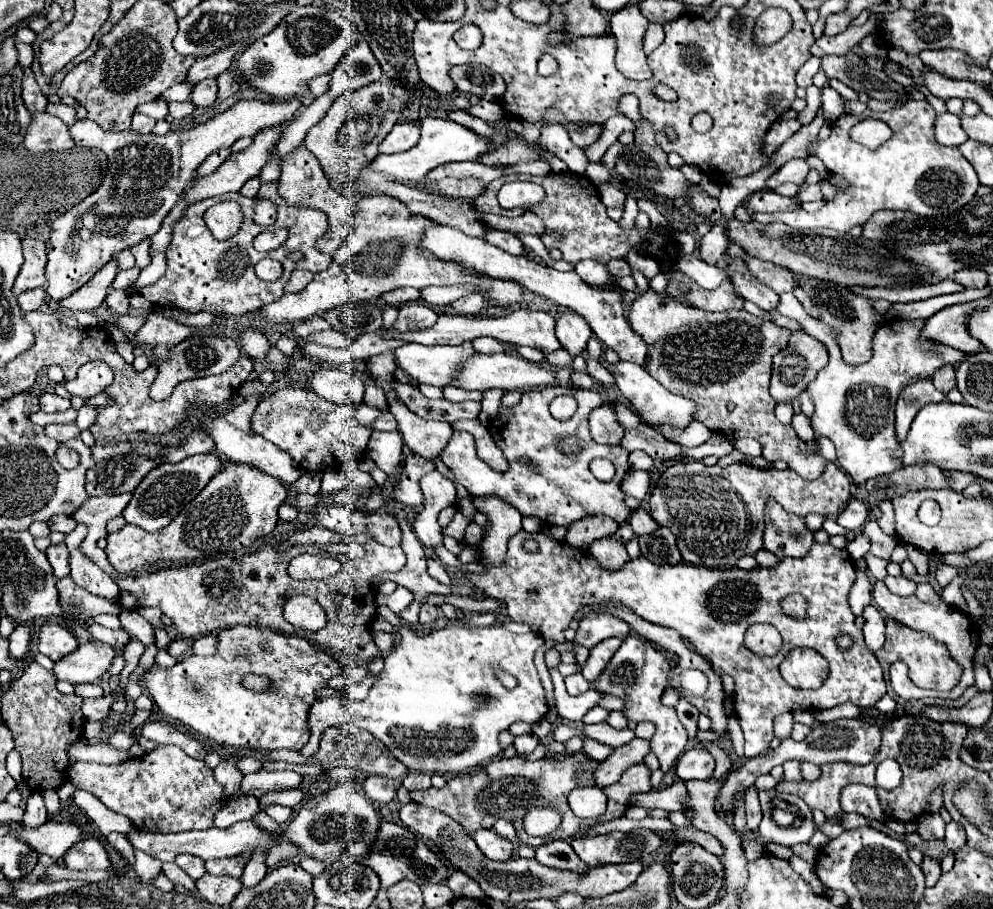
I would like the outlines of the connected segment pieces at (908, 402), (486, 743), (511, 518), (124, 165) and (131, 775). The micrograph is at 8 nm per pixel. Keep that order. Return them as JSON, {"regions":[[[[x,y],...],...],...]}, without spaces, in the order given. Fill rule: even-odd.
{"regions":[[[[929,379],[927,381],[917,381],[913,385],[907,385],[901,391],[901,395],[897,399],[897,405],[895,405],[897,441],[899,443],[905,441],[907,433],[909,433],[909,427],[911,427],[911,421],[919,413],[921,407],[925,407],[929,403],[939,403],[943,399],[945,399],[945,395],[941,391],[937,391]]],[[[451,623],[445,629],[433,631],[425,637],[419,637],[407,626],[402,626],[400,632],[403,633],[403,641],[393,653],[385,657],[385,667],[369,689],[367,699],[359,703],[343,703],[339,697],[315,699],[309,711],[311,737],[307,745],[299,751],[303,753],[303,757],[313,757],[319,751],[321,733],[329,725],[341,725],[351,721],[375,735],[411,771],[459,773],[485,765],[501,755],[497,735],[503,729],[509,729],[511,723],[537,723],[547,715],[549,707],[545,691],[534,664],[535,651],[544,644],[544,639],[537,633],[531,631],[525,635],[517,635],[501,625],[465,627],[459,623]],[[497,669],[503,669],[505,673],[513,675],[517,679],[517,687],[505,689],[495,673]]],[[[495,495],[473,497],[473,505],[477,511],[485,513],[489,521],[481,541],[483,561],[501,565],[507,553],[507,541],[521,529],[521,513]]],[[[299,97],[285,101],[241,99],[235,107],[219,113],[203,125],[187,131],[169,131],[163,137],[153,133],[141,137],[129,131],[103,131],[89,119],[75,121],[75,125],[69,127],[69,133],[77,145],[103,151],[109,163],[101,185],[51,225],[47,243],[49,261],[45,267],[47,295],[55,301],[69,297],[93,279],[93,275],[119,251],[155,235],[205,157],[217,149],[231,147],[241,137],[255,137],[269,127],[289,123],[301,105],[303,101]]],[[[175,745],[158,746],[143,757],[133,757],[117,765],[99,765],[99,763],[77,763],[69,765],[65,771],[67,779],[89,793],[93,793],[107,809],[121,813],[133,821],[135,827],[151,833],[178,833],[191,829],[209,829],[215,827],[213,817],[225,805],[225,791],[213,777],[213,771],[205,761],[193,759]]]]}

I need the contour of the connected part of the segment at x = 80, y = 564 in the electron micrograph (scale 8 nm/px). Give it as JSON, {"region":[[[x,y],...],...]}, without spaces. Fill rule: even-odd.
{"region":[[[77,525],[65,539],[67,549],[69,549],[69,565],[71,565],[71,577],[73,581],[87,589],[93,595],[105,597],[109,601],[117,601],[117,583],[93,561],[89,561],[81,551],[79,545],[87,535],[87,527],[85,525]]]}

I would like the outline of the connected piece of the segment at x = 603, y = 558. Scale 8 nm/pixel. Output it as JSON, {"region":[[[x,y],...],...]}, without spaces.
{"region":[[[603,537],[593,541],[589,551],[607,569],[621,569],[621,565],[625,565],[625,559],[629,557],[625,551],[625,545],[615,537]]]}

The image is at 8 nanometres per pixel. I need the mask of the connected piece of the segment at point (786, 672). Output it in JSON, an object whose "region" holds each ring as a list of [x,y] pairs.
{"region":[[[796,648],[781,663],[783,679],[796,689],[818,689],[827,678],[829,664],[817,651]]]}

